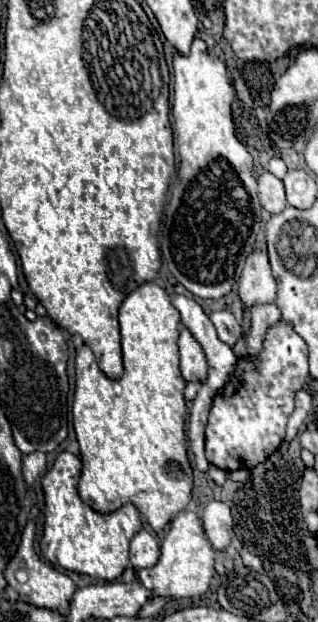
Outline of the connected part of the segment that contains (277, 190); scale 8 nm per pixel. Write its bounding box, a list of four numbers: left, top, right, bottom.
[259,171,287,215]

